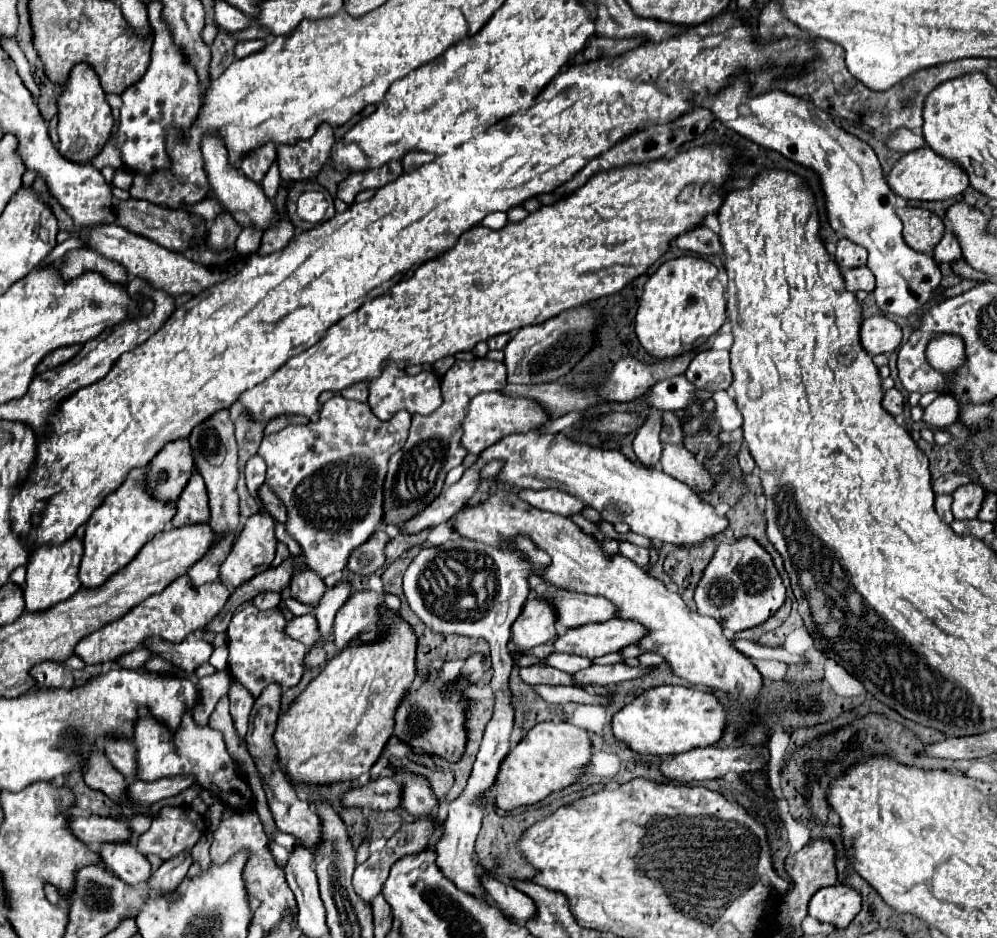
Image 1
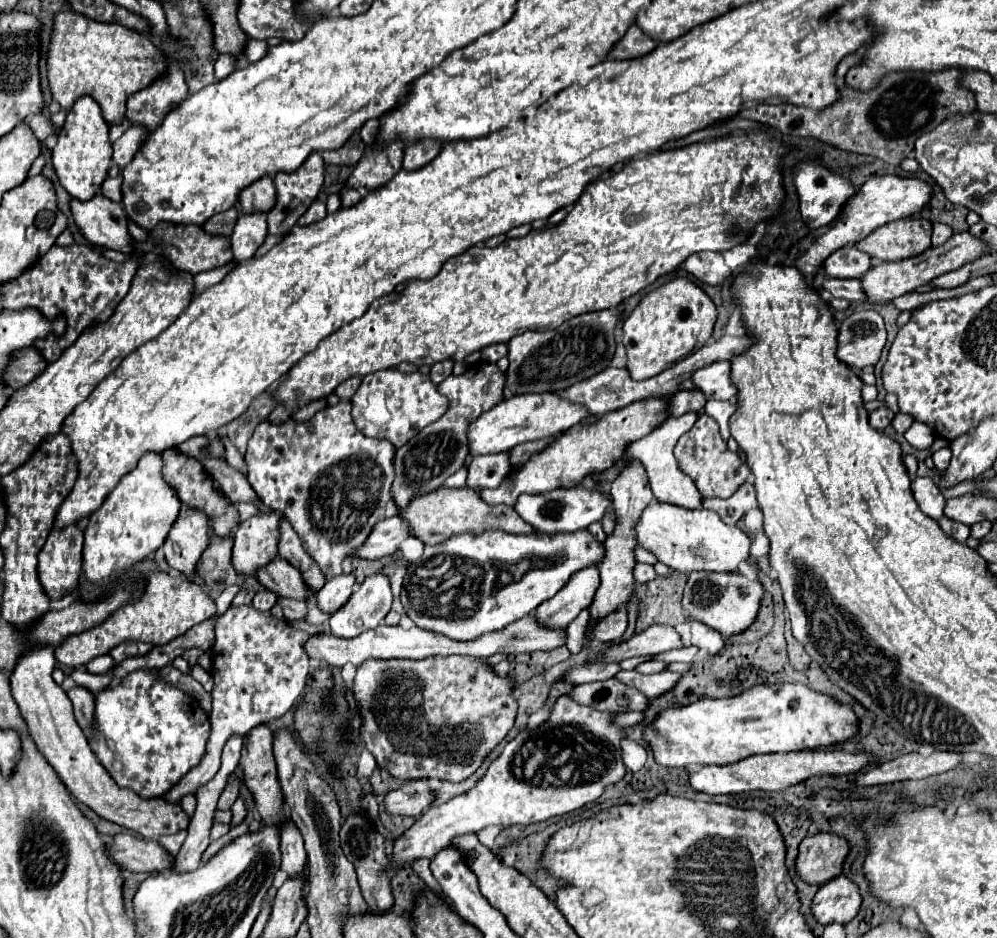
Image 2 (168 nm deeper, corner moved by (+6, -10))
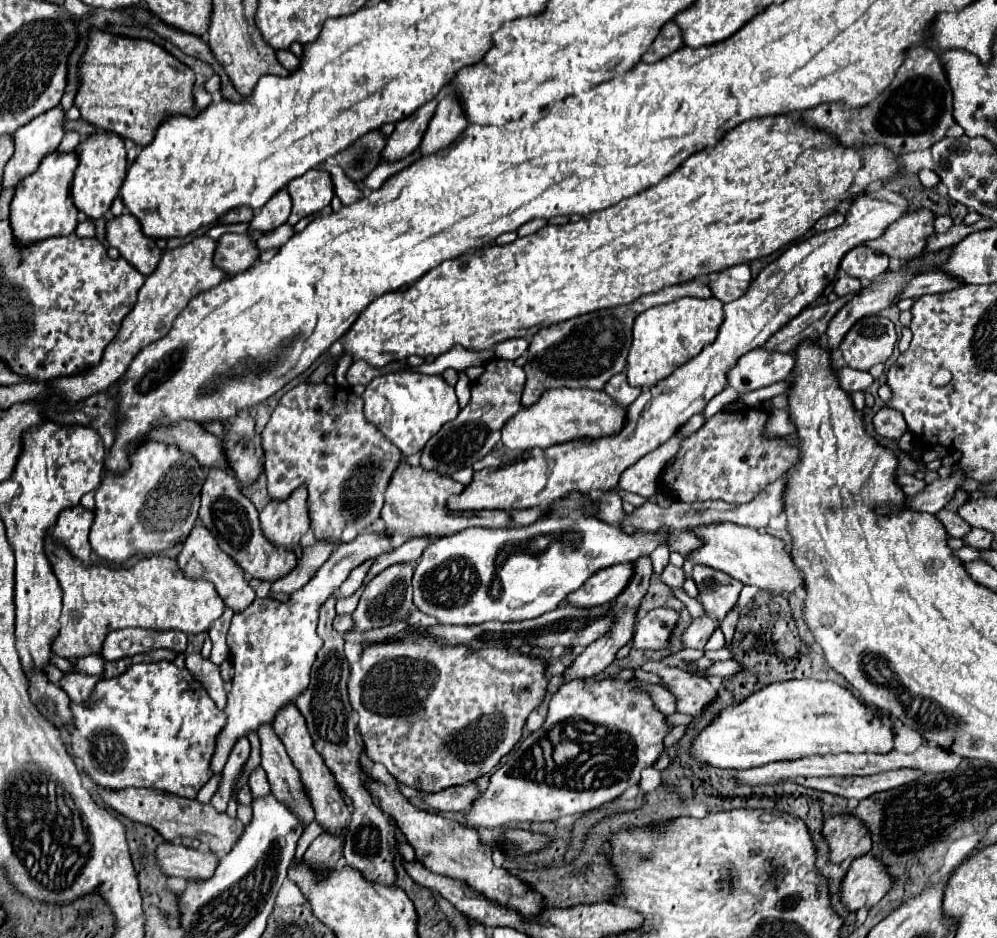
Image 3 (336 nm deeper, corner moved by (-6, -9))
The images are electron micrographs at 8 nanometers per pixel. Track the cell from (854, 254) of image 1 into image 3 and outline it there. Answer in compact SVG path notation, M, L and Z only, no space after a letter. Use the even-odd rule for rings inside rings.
M868 246L852 248L840 262L840 270L852 278L872 280L888 268L888 256Z

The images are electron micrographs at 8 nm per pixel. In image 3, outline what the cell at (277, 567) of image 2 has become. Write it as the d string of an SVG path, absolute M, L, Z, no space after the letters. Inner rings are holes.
M208 468L202 492L200 492L200 520L214 534L218 546L236 560L236 564L252 578L274 582L296 568L296 554L284 548L274 548L260 530L258 510L240 492L236 478L220 468Z

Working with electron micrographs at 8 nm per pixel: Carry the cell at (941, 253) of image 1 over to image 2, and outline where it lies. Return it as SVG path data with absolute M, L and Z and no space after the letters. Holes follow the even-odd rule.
M936 223L934 231L932 231L932 245L942 245L944 241L948 241L952 237L952 229L944 223Z

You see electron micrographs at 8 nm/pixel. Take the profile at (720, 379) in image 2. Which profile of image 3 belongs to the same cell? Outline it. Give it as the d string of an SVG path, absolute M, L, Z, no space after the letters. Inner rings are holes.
M756 348L740 356L738 362L728 370L728 386L732 386L738 394L752 392L786 380L792 368L794 360L790 354L764 352L762 348Z

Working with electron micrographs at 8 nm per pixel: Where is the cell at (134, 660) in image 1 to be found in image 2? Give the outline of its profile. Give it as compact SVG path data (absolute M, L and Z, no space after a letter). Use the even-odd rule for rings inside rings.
M100 655L100 657L94 657L88 665L86 665L86 671L88 673L110 673L110 669L114 667L114 661L110 655Z

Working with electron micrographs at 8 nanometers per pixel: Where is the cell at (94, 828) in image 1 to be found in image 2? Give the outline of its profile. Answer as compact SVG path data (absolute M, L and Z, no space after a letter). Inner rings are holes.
M128 833L116 835L108 851L114 863L136 873L162 873L174 865L174 857L158 841L138 839Z

